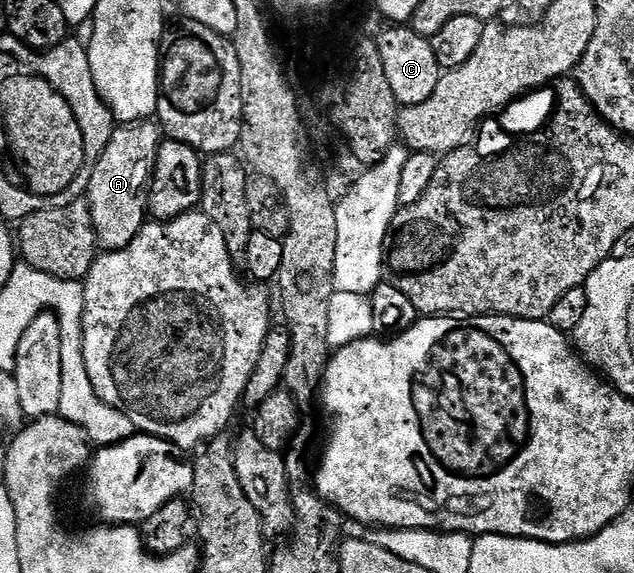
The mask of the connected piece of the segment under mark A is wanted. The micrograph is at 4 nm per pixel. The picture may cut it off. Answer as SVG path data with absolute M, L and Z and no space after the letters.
M158 121L116 125L109 148L101 152L101 160L97 160L97 168L93 168L93 180L85 199L91 209L95 241L100 251L125 248L148 221L149 183L153 178L159 146L164 141L165 134Z

